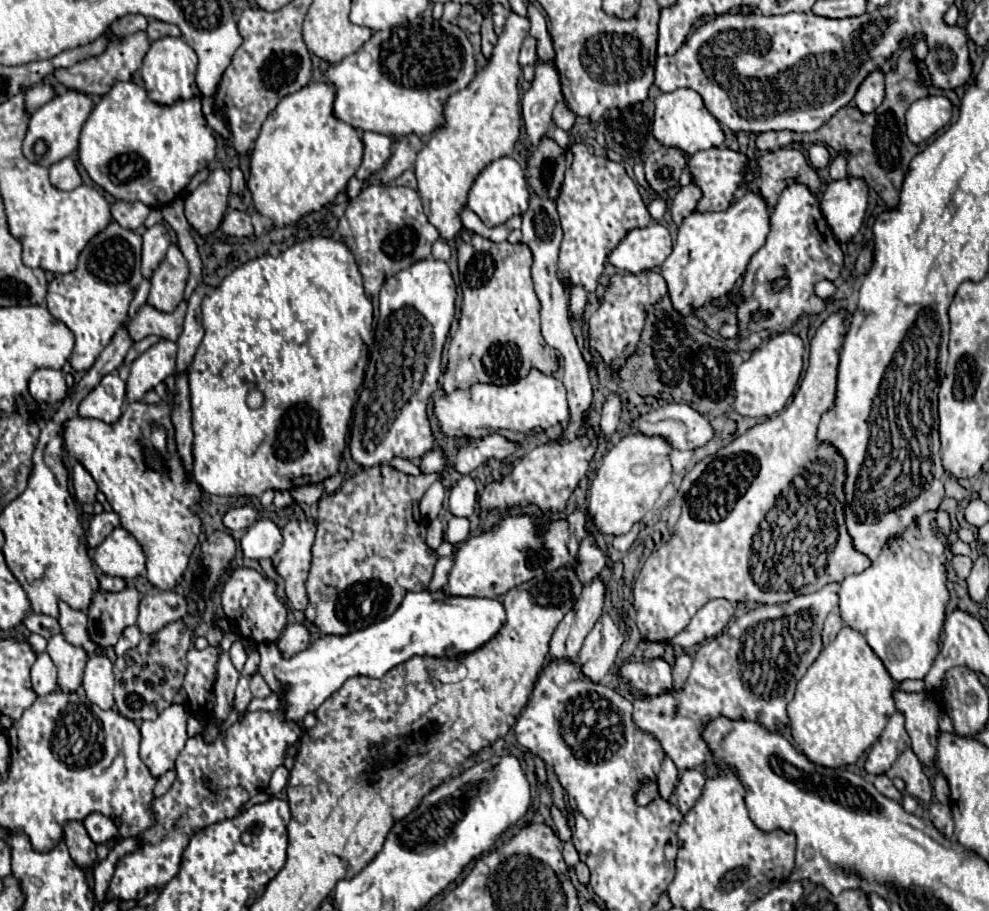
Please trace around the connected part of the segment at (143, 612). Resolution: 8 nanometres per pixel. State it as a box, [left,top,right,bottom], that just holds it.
[137,590,187,634]

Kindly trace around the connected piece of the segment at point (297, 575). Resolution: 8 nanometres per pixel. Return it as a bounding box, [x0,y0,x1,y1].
[273,520,315,610]

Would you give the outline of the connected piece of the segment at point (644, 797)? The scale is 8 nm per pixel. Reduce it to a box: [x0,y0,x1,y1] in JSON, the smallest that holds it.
[637,782,657,804]

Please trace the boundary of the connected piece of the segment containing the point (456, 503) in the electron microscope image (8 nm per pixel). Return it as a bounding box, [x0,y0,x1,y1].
[451,476,477,518]

